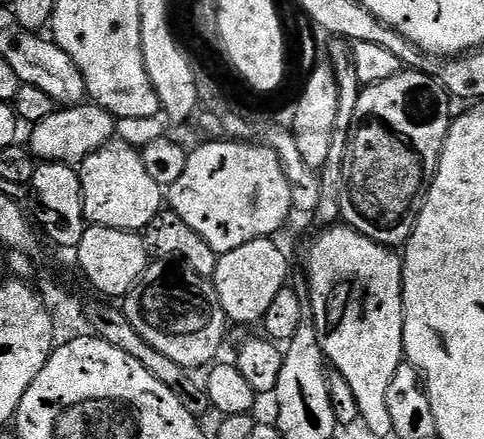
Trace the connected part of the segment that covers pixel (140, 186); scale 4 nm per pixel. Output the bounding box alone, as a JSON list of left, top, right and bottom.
[78,140,165,232]

